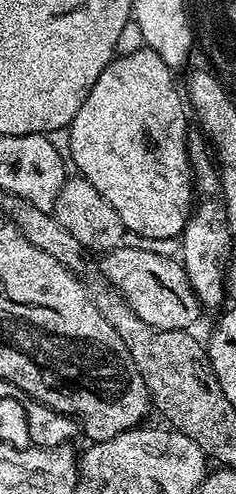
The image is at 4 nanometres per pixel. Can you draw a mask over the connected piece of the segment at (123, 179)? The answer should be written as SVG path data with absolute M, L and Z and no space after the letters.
M146 48L139 52L131 52L131 56L114 57L109 66L103 68L99 80L95 80L91 92L87 92L83 104L79 104L79 112L75 112L72 122L68 125L70 132L69 158L71 159L72 165L73 162L77 165L76 173L93 184L96 191L103 196L104 200L115 208L115 212L119 214L126 231L130 235L136 236L137 238L171 238L177 240L180 239L181 234L184 232L185 222L188 221L193 211L195 201L194 183L191 181L188 150L187 144L185 143L187 129L185 117L187 117L187 111L181 101L179 92L174 91L171 75L167 73L166 65L163 64L163 60L154 50Z

